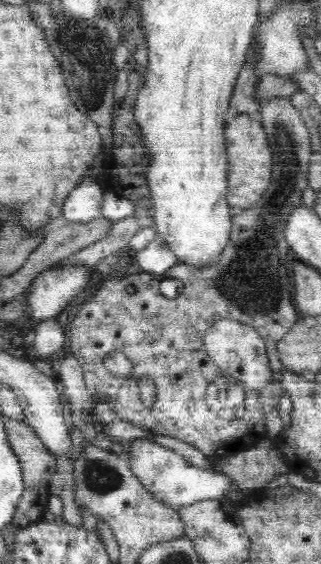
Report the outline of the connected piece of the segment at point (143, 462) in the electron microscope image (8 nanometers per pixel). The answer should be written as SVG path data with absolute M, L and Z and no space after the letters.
M136 439L130 446L130 452L128 453L131 470L135 473L135 476L140 480L142 485L146 488L157 501L163 505L167 505L168 508L178 510L179 507L193 504L195 501L207 500L207 499L226 499L227 490L229 485L233 483L227 474L221 474L220 472L211 469L199 468L191 462L185 461L185 457L161 444L151 441L151 439Z

